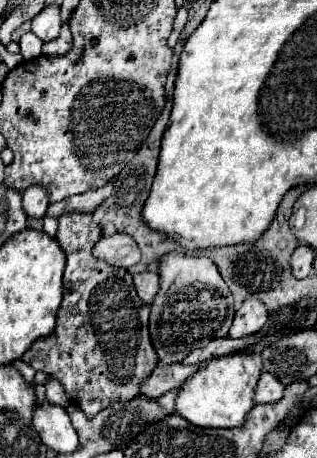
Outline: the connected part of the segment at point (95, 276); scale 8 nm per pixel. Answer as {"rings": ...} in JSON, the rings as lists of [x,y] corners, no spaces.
{"rings":[[[66,213],[58,219],[58,233],[56,233],[56,241],[60,243],[62,251],[66,253],[66,269],[64,269],[64,299],[62,299],[62,305],[60,305],[60,311],[58,311],[58,323],[56,323],[56,331],[44,339],[38,339],[38,343],[34,343],[30,347],[28,353],[24,353],[22,361],[28,363],[30,367],[34,367],[36,371],[42,371],[54,379],[60,381],[60,385],[64,387],[64,391],[72,391],[72,401],[86,413],[88,419],[94,419],[102,409],[110,407],[112,403],[116,401],[130,401],[134,397],[138,397],[140,393],[140,383],[144,383],[144,379],[148,379],[148,375],[152,375],[154,367],[158,365],[158,355],[152,347],[152,341],[150,341],[150,333],[148,333],[148,317],[150,317],[150,307],[146,303],[140,301],[140,297],[136,295],[136,289],[134,289],[134,283],[132,283],[132,275],[126,271],[126,269],[120,269],[120,267],[108,267],[108,263],[96,259],[92,255],[92,245],[100,239],[100,225],[92,221],[92,215],[80,215],[80,213]]]}

